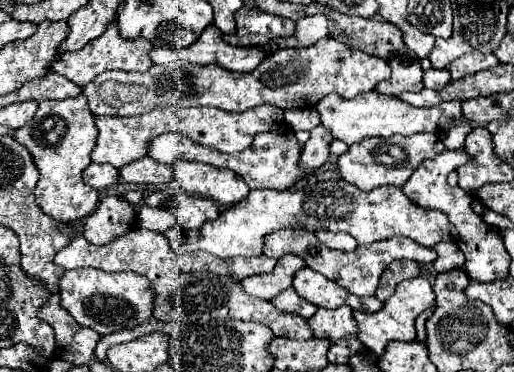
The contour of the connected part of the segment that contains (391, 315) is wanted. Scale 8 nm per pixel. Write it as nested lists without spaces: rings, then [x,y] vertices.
[[[417,276],[417,278],[409,278],[409,280],[403,280],[399,286],[397,286],[397,292],[383,304],[383,308],[375,314],[365,313],[359,316],[358,321],[358,334],[359,340],[363,342],[363,346],[381,356],[381,352],[385,350],[387,342],[391,340],[403,340],[403,342],[413,342],[415,340],[415,318],[427,310],[427,308],[433,308],[435,306],[435,294],[433,294],[433,288],[429,284],[429,280]]]

